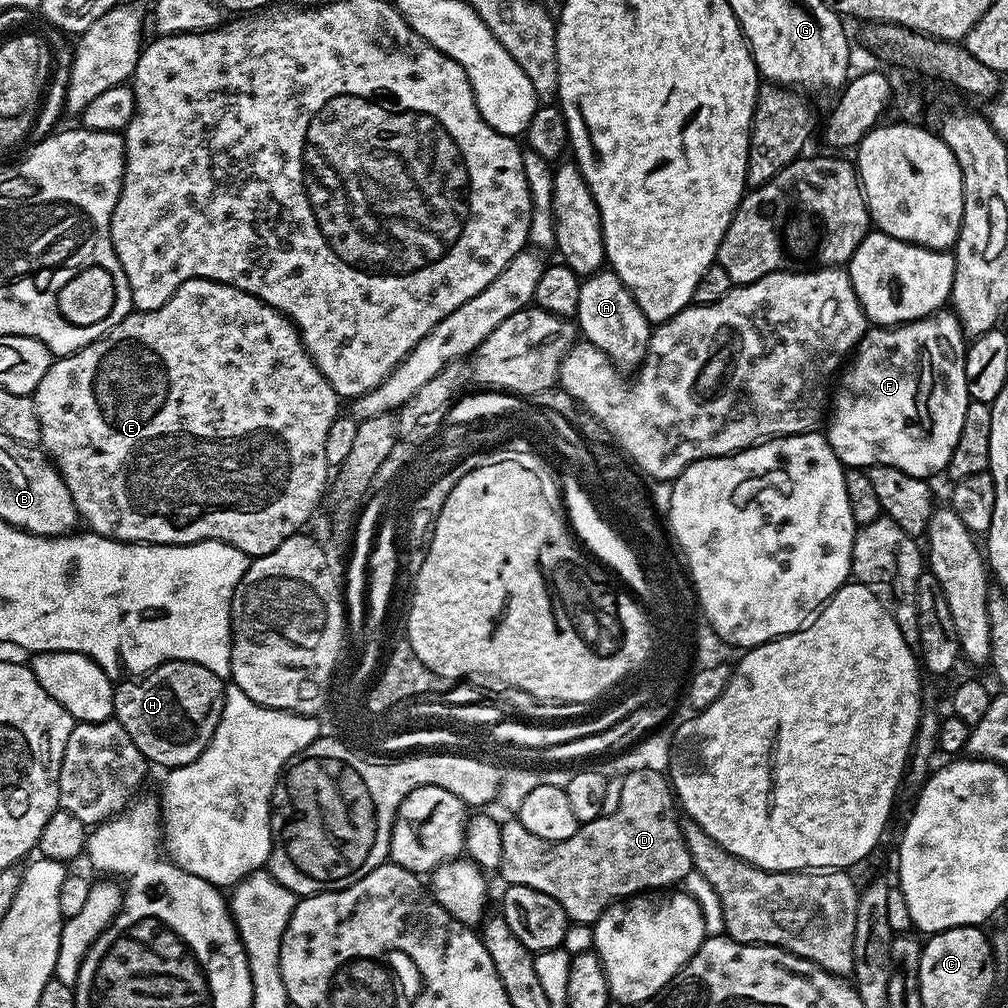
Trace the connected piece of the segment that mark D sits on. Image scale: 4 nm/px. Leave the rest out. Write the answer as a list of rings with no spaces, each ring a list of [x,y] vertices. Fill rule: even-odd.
[[[634,770],[626,773],[619,784],[620,796],[618,792],[616,811],[608,815],[602,814],[589,824],[579,825],[574,835],[565,840],[538,838],[538,834],[530,834],[530,830],[522,826],[519,818],[503,821],[500,824],[502,862],[498,869],[498,876],[504,879],[503,883],[542,890],[542,894],[550,894],[550,898],[559,901],[573,925],[592,926],[611,904],[621,898],[652,890],[648,888],[668,888],[679,880],[680,883],[687,881],[688,875],[694,871],[692,855],[684,840],[681,821],[676,821],[677,809],[674,807],[674,796],[670,791],[667,775],[658,770]],[[604,856],[608,856],[608,872],[604,872]]]

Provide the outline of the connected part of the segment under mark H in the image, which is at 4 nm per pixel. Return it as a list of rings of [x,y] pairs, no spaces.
[[[167,660],[143,676],[125,678],[115,685],[112,694],[114,718],[134,738],[149,765],[161,764],[164,770],[181,768],[210,742],[224,709],[225,681],[206,670],[206,666],[185,660]]]

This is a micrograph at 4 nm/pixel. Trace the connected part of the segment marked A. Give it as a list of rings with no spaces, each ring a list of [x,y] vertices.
[[[601,270],[592,276],[585,276],[580,281],[578,310],[574,317],[578,332],[587,343],[602,350],[621,370],[639,369],[652,337],[652,328],[646,314],[634,302],[630,290],[611,270]]]

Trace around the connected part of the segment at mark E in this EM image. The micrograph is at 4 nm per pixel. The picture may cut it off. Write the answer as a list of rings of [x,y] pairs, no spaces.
[[[188,280],[182,286],[178,286],[178,290],[174,290],[174,294],[158,310],[150,310],[149,312],[133,310],[129,312],[122,322],[118,322],[118,326],[111,328],[102,338],[90,342],[74,354],[53,359],[50,370],[46,370],[46,378],[42,378],[42,382],[38,382],[34,399],[38,410],[38,422],[40,423],[40,444],[43,451],[55,464],[56,469],[60,471],[60,477],[66,482],[66,486],[74,498],[74,506],[79,519],[83,523],[85,520],[88,523],[85,525],[91,531],[111,540],[122,540],[125,544],[197,544],[203,540],[217,540],[242,550],[249,558],[265,556],[273,552],[278,546],[282,546],[282,542],[286,542],[286,538],[297,535],[303,529],[300,527],[315,514],[316,503],[319,502],[320,495],[323,494],[324,487],[328,484],[330,467],[326,460],[326,434],[329,433],[331,423],[338,415],[336,391],[330,386],[327,378],[320,373],[311,354],[305,350],[304,343],[300,340],[300,334],[296,331],[296,325],[287,316],[283,316],[278,309],[271,308],[269,304],[263,304],[256,296],[238,290],[233,284],[220,284],[216,280]]]

